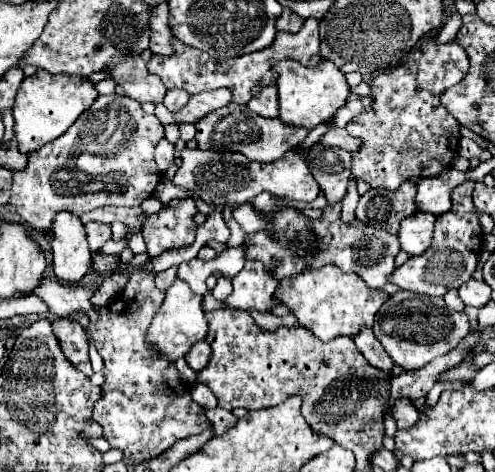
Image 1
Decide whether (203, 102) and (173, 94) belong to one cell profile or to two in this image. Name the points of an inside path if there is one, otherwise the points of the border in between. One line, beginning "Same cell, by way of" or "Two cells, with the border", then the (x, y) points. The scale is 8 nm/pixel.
Two cells, with the border (163, 103), (163, 106), (166, 107), (168, 111), (178, 112), (181, 111), (188, 104), (188, 101), (190, 100), (191, 96)

